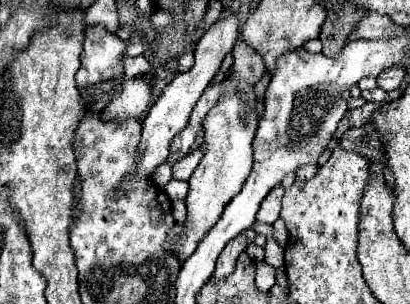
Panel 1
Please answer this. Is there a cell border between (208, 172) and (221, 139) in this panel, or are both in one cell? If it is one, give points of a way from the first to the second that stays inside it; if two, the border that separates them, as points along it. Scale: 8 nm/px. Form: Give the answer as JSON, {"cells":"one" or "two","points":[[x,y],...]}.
{"cells":"one","points":[[211,156]]}

